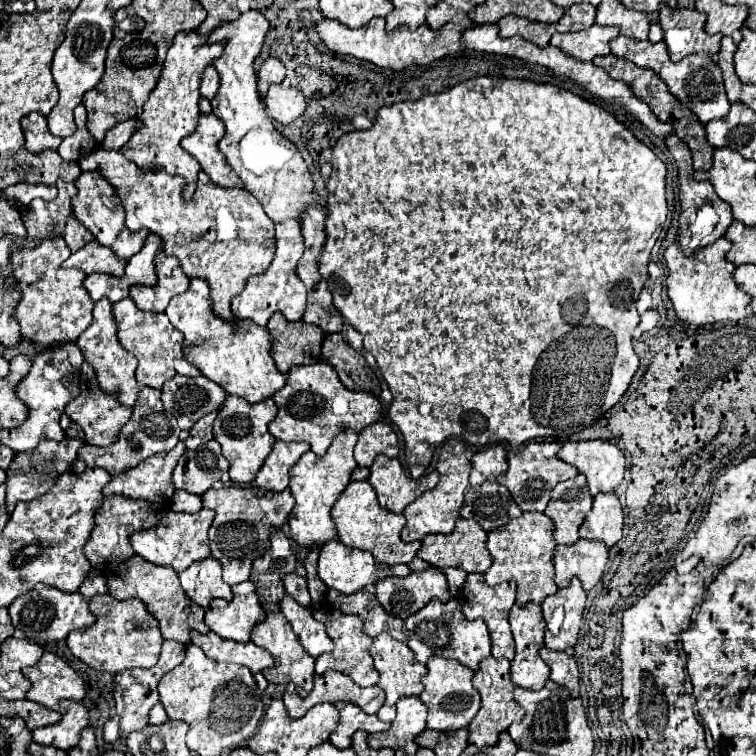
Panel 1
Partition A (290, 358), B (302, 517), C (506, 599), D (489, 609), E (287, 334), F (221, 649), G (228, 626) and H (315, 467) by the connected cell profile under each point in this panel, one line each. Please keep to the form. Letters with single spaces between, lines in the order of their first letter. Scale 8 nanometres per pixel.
A E
B H
C D
F
G

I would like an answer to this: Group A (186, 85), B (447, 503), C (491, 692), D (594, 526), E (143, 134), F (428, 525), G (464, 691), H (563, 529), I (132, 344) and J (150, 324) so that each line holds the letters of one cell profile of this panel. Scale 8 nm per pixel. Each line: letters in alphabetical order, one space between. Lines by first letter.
A E
B F
C
D
G
H
I J

